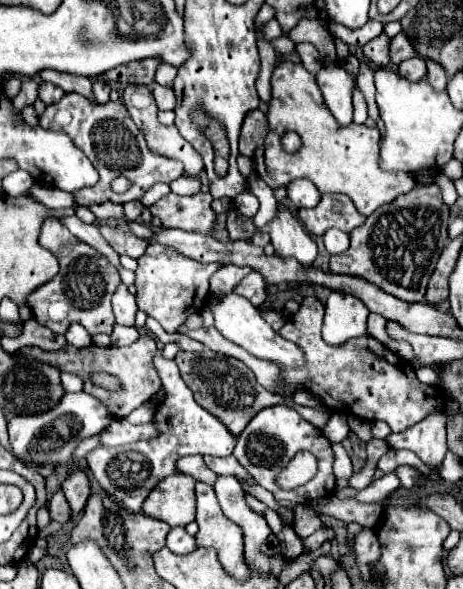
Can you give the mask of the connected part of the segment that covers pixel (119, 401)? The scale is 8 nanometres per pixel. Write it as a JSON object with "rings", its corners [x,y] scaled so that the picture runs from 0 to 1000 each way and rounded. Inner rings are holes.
{"rings":[[[305,569],[283,589],[210,589],[210,586],[192,586],[192,589],[162,589],[153,582],[145,582],[140,593],[132,596],[93,596],[84,589],[50,589],[41,593],[41,603],[54,603],[60,608],[84,610],[93,616],[106,616],[132,630],[145,630],[145,633],[162,633],[179,643],[179,664],[184,667],[201,667],[210,677],[227,681],[227,691],[235,698],[240,708],[248,711],[261,711],[261,708],[274,708],[287,694],[305,691],[309,684],[326,681],[339,664],[348,660],[348,647],[343,647],[343,637],[330,623],[330,599],[335,599],[339,586],[335,579],[322,572],[322,569]],[[197,630],[227,630],[227,633],[240,633],[248,640],[257,640],[257,647],[266,650],[266,664],[257,667],[235,667],[227,660],[210,660],[205,654],[197,654],[192,647],[192,633]]]}

